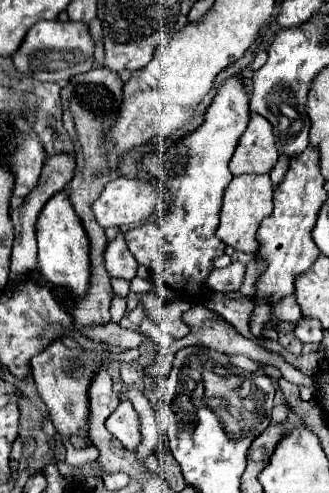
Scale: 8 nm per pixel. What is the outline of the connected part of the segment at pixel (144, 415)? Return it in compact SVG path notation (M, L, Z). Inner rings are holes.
M130 390L128 396L132 398L130 402L134 404L136 412L140 414L140 424L142 424L142 442L138 446L138 458L144 460L142 456L148 456L150 452L154 452L158 448L158 426L156 426L156 418L154 418L154 410L150 406L150 402L146 400L146 396L138 390Z

